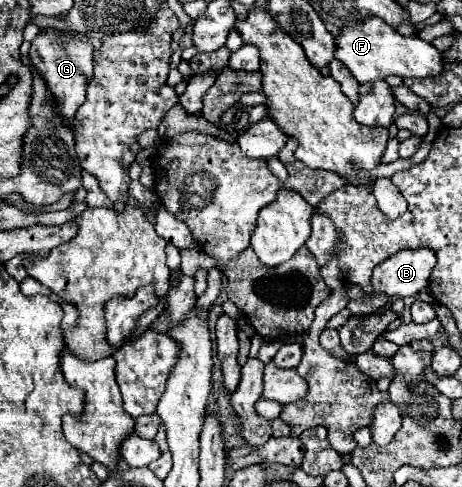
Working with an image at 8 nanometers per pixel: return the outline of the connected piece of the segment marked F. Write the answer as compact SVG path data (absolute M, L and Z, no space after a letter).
M376 16L366 18L366 22L360 26L342 28L340 36L336 38L334 58L338 58L360 84L388 76L430 78L430 76L438 76L444 70L442 54L430 42L424 42L418 36L404 38L390 24L386 24L382 18Z

